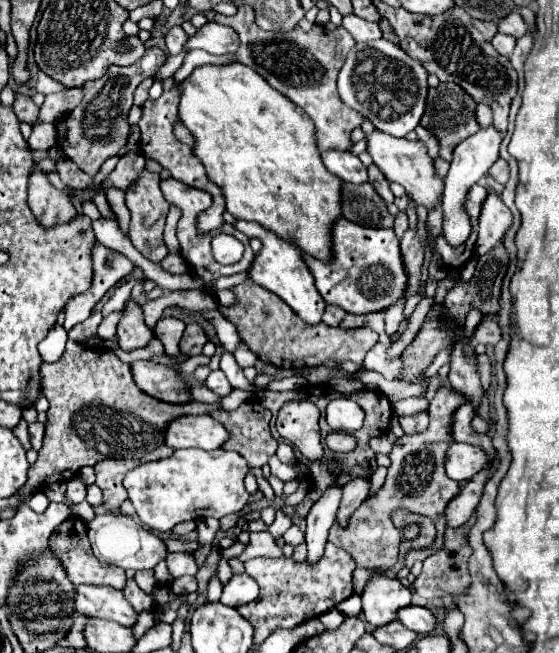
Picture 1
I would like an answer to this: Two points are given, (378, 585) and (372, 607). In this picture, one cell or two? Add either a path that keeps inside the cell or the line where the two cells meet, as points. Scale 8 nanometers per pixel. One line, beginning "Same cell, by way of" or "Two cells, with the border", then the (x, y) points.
Same cell, by way of (373, 596)

